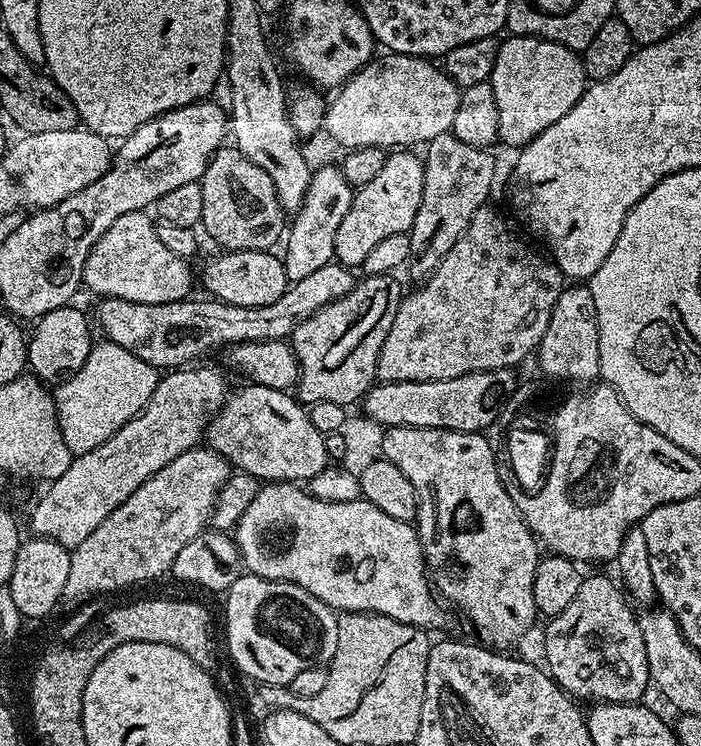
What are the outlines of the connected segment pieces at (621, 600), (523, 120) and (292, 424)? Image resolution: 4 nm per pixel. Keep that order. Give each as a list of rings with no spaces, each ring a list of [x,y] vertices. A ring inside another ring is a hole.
[[[585,575],[574,602],[570,602],[570,606],[566,606],[562,614],[547,621],[543,663],[546,665],[548,675],[556,684],[577,701],[634,704],[642,700],[643,692],[649,682],[646,642],[642,642],[638,616],[637,613],[632,613],[633,605],[624,588],[611,575],[609,576]]]
[[[509,35],[507,39],[499,41],[500,49],[490,83],[494,102],[498,102],[499,143],[509,144],[513,150],[519,150],[534,138],[538,138],[542,130],[554,126],[554,122],[558,122],[562,114],[569,112],[580,101],[586,87],[586,77],[583,59],[564,44],[544,40],[540,36]]]
[[[248,382],[245,385],[245,388],[237,392],[235,389],[229,395],[218,415],[210,421],[206,429],[207,447],[228,459],[233,469],[255,476],[261,482],[307,482],[314,478],[314,474],[329,467],[330,461],[324,445],[325,433],[316,431],[305,405],[295,395],[261,384]]]

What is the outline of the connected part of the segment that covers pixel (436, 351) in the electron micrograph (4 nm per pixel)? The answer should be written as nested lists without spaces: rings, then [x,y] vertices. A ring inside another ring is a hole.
[[[480,207],[449,254],[421,283],[425,284],[401,299],[394,326],[390,326],[390,334],[386,334],[378,354],[376,375],[381,381],[397,384],[458,378],[471,372],[492,372],[495,368],[515,369],[516,364],[539,349],[554,302],[558,302],[566,287],[566,277],[547,255],[539,256],[522,237],[515,236],[503,214],[490,207]]]

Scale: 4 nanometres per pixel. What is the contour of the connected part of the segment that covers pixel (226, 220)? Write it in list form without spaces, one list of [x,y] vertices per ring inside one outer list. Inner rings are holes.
[[[225,146],[214,154],[198,183],[202,190],[200,224],[214,243],[221,244],[221,249],[229,252],[266,252],[275,249],[279,240],[281,243],[286,232],[286,213],[280,205],[278,190],[274,190],[274,182],[270,182],[270,174],[266,174],[262,166],[254,166],[254,162],[250,162],[250,158],[243,156],[234,146]]]

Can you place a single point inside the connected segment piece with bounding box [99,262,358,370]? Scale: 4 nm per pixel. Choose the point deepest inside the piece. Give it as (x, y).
(169, 337)

